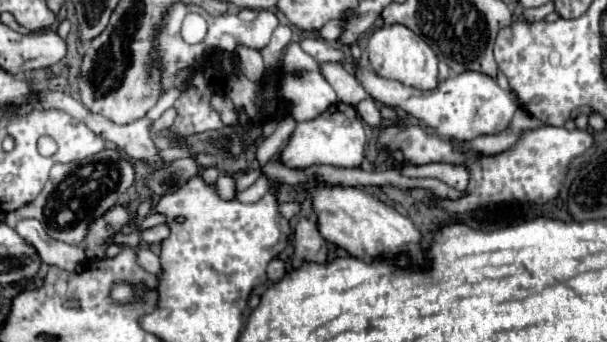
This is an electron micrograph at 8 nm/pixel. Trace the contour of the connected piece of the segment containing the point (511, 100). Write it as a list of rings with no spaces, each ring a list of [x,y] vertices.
[[[362,67],[356,69],[356,79],[376,103],[404,109],[408,115],[416,117],[424,125],[434,127],[436,135],[448,139],[470,141],[480,135],[498,135],[510,127],[512,117],[518,109],[518,99],[512,91],[500,89],[492,77],[476,71],[466,71],[456,77],[448,77],[446,81],[440,81],[438,87],[432,91],[406,87],[398,81],[380,77],[372,69],[362,69]]]

